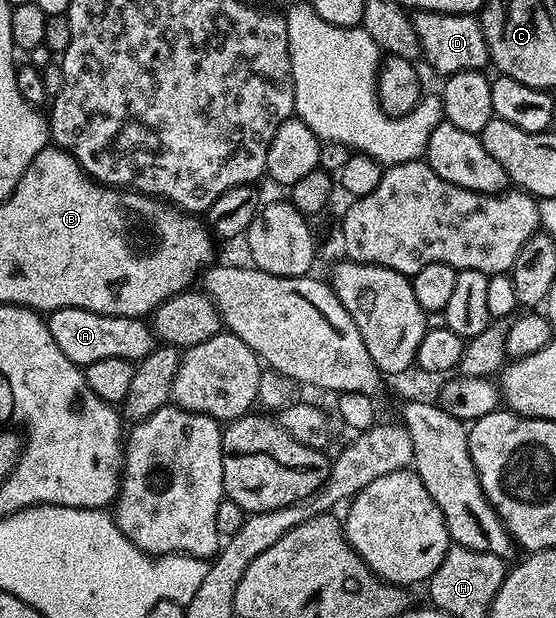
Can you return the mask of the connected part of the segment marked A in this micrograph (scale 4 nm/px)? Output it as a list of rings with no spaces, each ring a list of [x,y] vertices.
[[[59,308],[46,317],[53,342],[61,346],[61,354],[74,364],[86,366],[101,362],[101,358],[125,358],[138,362],[157,346],[157,337],[148,321],[130,316],[102,316],[80,308]]]

